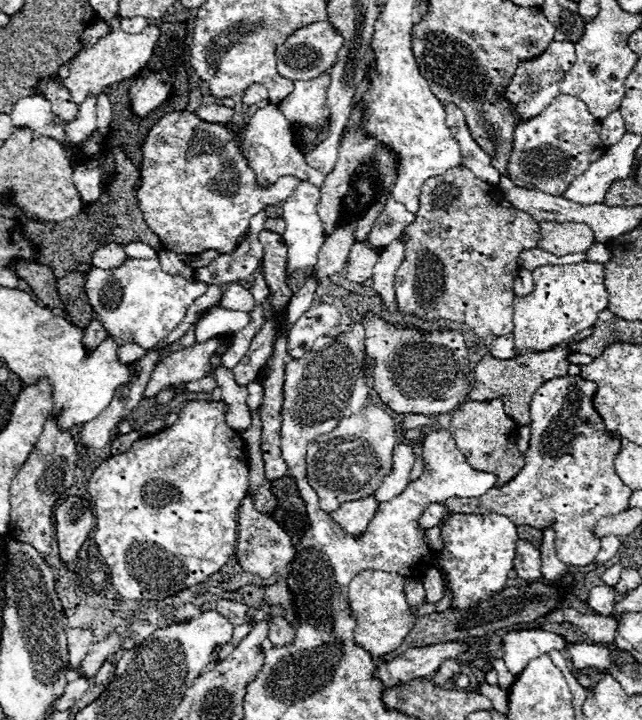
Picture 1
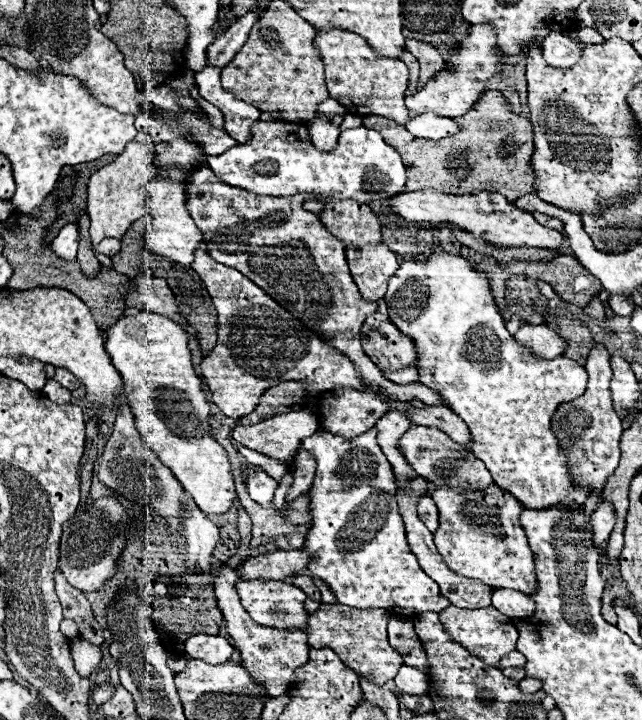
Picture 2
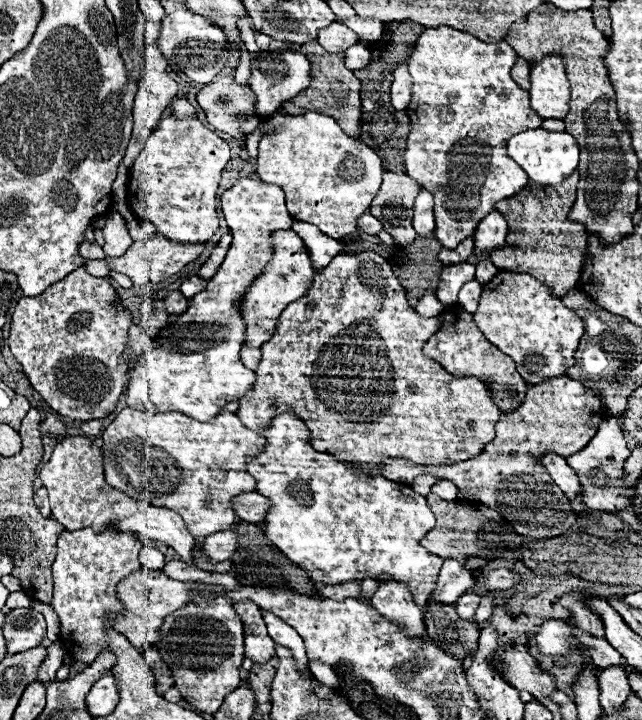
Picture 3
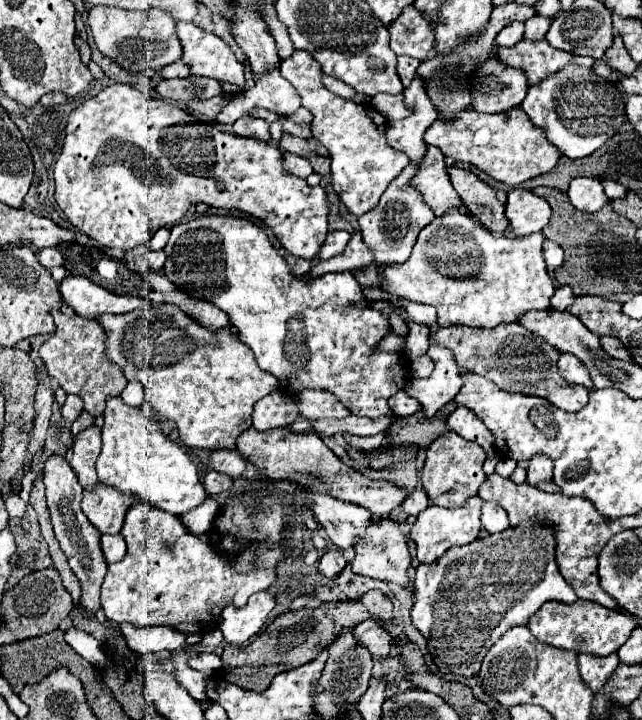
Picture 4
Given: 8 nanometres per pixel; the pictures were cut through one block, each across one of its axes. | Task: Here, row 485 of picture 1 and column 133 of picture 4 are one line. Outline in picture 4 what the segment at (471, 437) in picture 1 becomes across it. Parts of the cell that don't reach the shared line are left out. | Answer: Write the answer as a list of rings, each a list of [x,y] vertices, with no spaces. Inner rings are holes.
[[[98,482],[94,490],[84,490],[82,512],[100,534],[118,534],[132,504],[136,504],[136,498]]]

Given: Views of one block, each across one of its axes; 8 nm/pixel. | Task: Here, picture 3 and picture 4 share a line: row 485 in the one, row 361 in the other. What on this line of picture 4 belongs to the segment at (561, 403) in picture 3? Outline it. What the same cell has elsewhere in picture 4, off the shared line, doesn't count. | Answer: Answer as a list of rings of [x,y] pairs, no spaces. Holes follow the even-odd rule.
[[[516,322],[500,324],[490,330],[470,328],[470,326],[446,326],[430,330],[432,346],[446,346],[452,350],[456,364],[468,372],[480,374],[488,380],[494,380],[506,392],[520,392],[528,396],[542,396],[552,402],[556,408],[566,412],[578,412],[584,402],[588,402],[588,388],[580,384],[566,382],[556,370],[558,350],[552,348],[542,338],[534,336]]]

